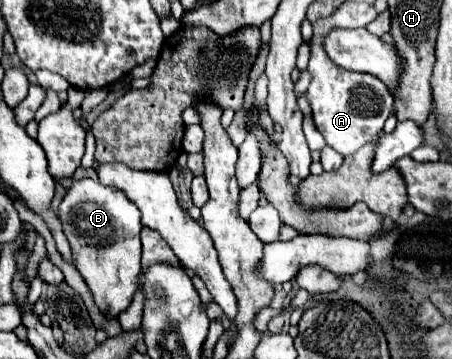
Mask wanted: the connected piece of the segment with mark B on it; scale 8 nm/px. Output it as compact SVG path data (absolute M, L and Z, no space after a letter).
M93 178L75 180L59 204L59 220L75 256L75 268L89 286L99 310L107 308L117 318L129 308L141 274L141 212L115 188L107 188Z

